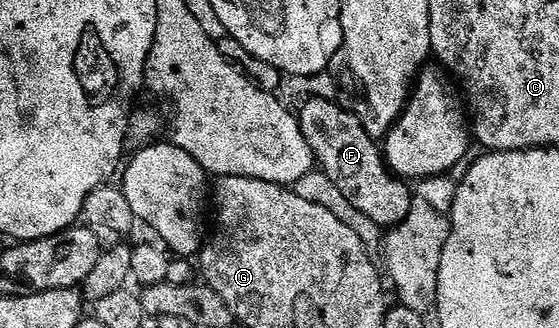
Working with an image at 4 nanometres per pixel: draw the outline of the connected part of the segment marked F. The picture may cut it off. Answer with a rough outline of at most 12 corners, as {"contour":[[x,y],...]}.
{"contour":[[312,96],[299,126],[318,168],[382,227],[413,189],[350,108]]}

